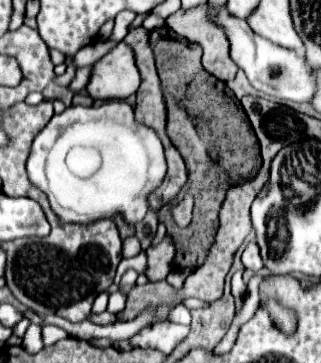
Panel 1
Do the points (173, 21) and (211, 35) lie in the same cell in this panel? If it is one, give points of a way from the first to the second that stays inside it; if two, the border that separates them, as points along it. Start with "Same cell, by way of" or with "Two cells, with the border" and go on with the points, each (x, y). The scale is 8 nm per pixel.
Same cell, by way of (192, 29)

